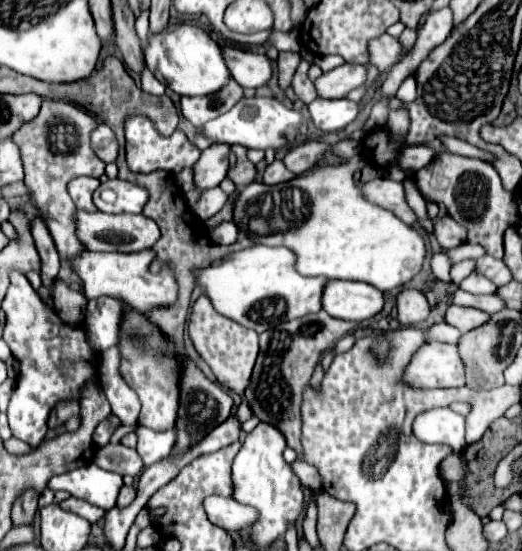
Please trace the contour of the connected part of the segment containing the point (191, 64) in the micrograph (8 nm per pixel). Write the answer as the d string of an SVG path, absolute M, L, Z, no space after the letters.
M177 22L171 24L157 32L147 36L147 44L143 46L143 58L145 58L145 68L153 72L153 76L169 86L173 92L181 96L203 96L221 90L227 80L231 78L221 50L215 40L211 40L209 34L205 34L199 26Z

